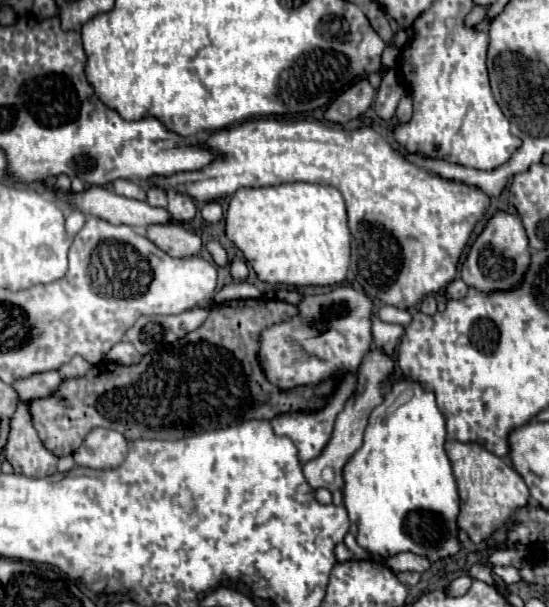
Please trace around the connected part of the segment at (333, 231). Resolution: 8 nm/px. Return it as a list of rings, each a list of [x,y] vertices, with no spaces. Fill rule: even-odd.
[[[284,183],[262,189],[238,189],[226,211],[226,237],[242,251],[260,281],[284,287],[324,287],[346,279],[350,263],[350,231],[338,189],[316,183]]]

